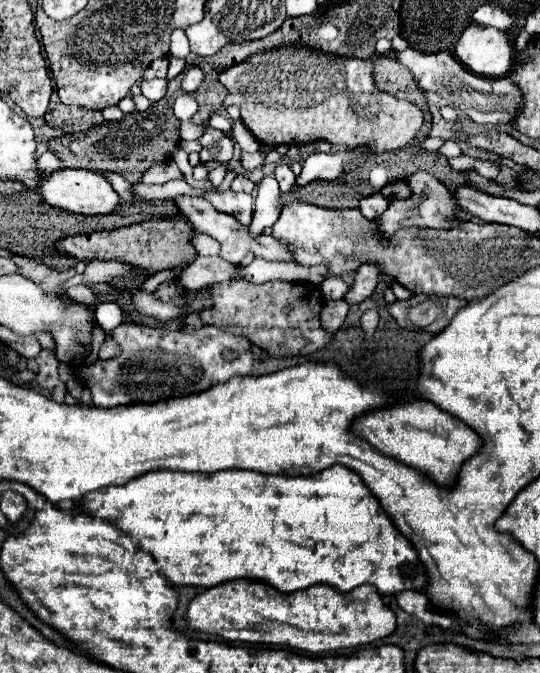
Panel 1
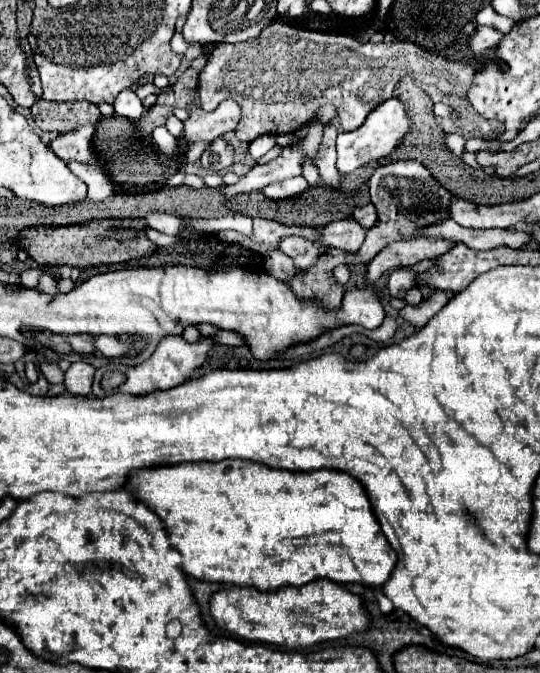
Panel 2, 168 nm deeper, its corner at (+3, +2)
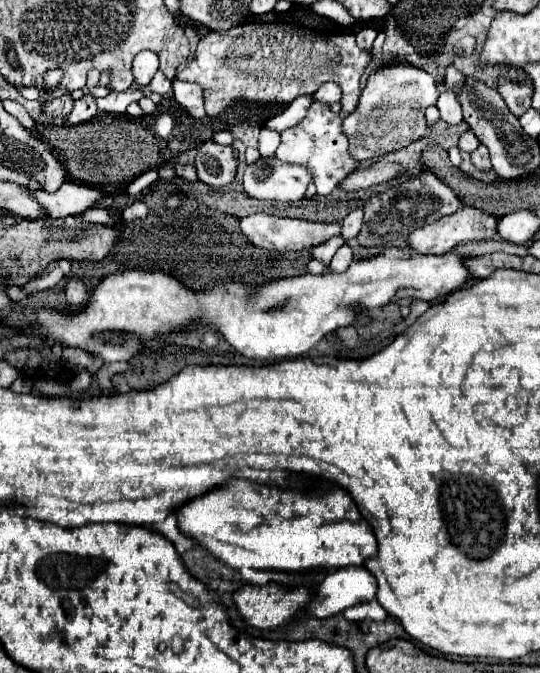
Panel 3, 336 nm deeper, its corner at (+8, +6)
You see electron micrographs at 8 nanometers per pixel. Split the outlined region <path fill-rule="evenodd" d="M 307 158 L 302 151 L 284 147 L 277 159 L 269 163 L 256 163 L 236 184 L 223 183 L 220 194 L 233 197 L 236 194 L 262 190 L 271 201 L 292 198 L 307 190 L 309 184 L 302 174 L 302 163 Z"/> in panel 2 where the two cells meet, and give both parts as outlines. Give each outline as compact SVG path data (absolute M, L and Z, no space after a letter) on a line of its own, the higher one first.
M291 146L284 147L277 159L269 163L256 163L244 176L240 176L236 184L223 183L219 188L220 194L233 197L236 194L262 190L265 186L283 179L290 179L302 174L302 163L307 158L302 151L296 151Z
M302 175L292 177L290 179L283 179L276 181L263 188L262 193L271 199L271 201L284 200L285 198L292 198L307 190L309 184Z

